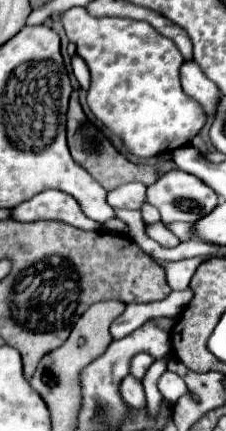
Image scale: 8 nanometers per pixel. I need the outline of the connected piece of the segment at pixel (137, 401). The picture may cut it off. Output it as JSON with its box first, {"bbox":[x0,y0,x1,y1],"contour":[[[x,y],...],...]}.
{"bbox":[119,375,145,409],"contour":[[[127,375],[127,377],[125,377],[125,381],[121,381],[119,391],[121,391],[123,401],[125,401],[129,407],[135,407],[135,409],[145,407],[145,393],[143,393],[143,385],[141,385],[141,381],[137,381],[135,377]]]}

